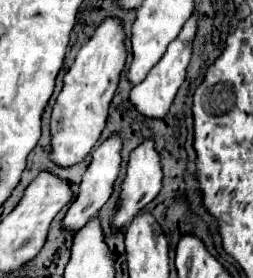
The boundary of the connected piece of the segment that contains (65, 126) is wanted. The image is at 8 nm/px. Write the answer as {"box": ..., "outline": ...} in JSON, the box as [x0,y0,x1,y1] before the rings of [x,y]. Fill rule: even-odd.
{"box":[50,16,128,166],"outline":[[[114,16],[104,18],[102,24],[96,28],[96,32],[90,36],[90,40],[80,48],[70,70],[64,74],[64,86],[52,108],[52,122],[50,122],[52,160],[56,164],[72,166],[82,162],[98,142],[106,126],[108,108],[118,88],[120,74],[126,66],[128,50],[124,40],[126,40],[124,22]]]}

